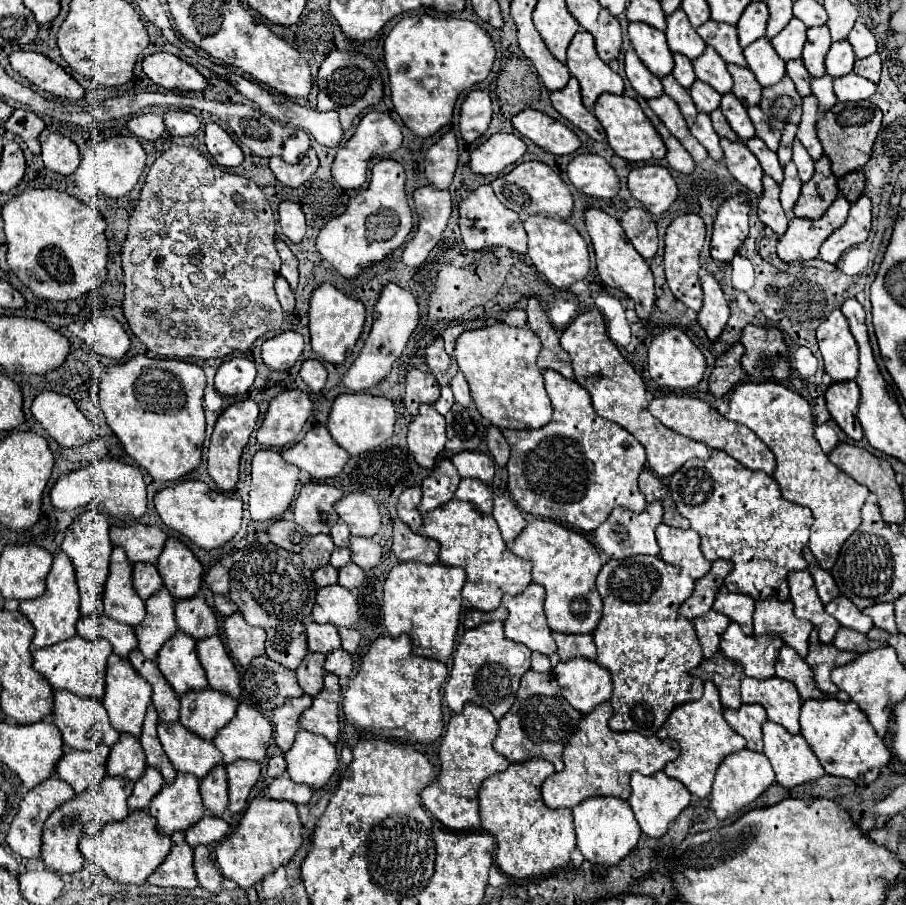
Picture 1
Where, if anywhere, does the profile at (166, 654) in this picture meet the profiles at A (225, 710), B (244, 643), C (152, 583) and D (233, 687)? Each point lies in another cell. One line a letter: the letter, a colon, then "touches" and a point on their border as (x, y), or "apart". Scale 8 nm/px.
A: touches (193, 689)
B: apart
C: apart
D: touches (201, 663)

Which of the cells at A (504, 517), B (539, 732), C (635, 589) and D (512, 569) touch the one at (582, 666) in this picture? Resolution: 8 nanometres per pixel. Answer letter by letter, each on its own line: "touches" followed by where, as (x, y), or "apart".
A: apart
B: touches (562, 696)
C: touches (610, 676)
D: apart

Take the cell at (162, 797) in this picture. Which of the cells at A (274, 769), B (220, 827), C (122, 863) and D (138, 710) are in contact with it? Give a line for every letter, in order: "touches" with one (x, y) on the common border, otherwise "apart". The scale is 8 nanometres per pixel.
A: apart
B: touches (194, 822)
C: touches (156, 823)
D: apart

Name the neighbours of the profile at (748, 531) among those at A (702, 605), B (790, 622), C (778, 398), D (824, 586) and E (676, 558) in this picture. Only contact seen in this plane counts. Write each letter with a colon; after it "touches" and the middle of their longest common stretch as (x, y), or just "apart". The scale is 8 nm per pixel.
A: touches (729, 571)
B: touches (772, 596)
C: touches (795, 504)
D: touches (804, 558)
E: touches (700, 544)

